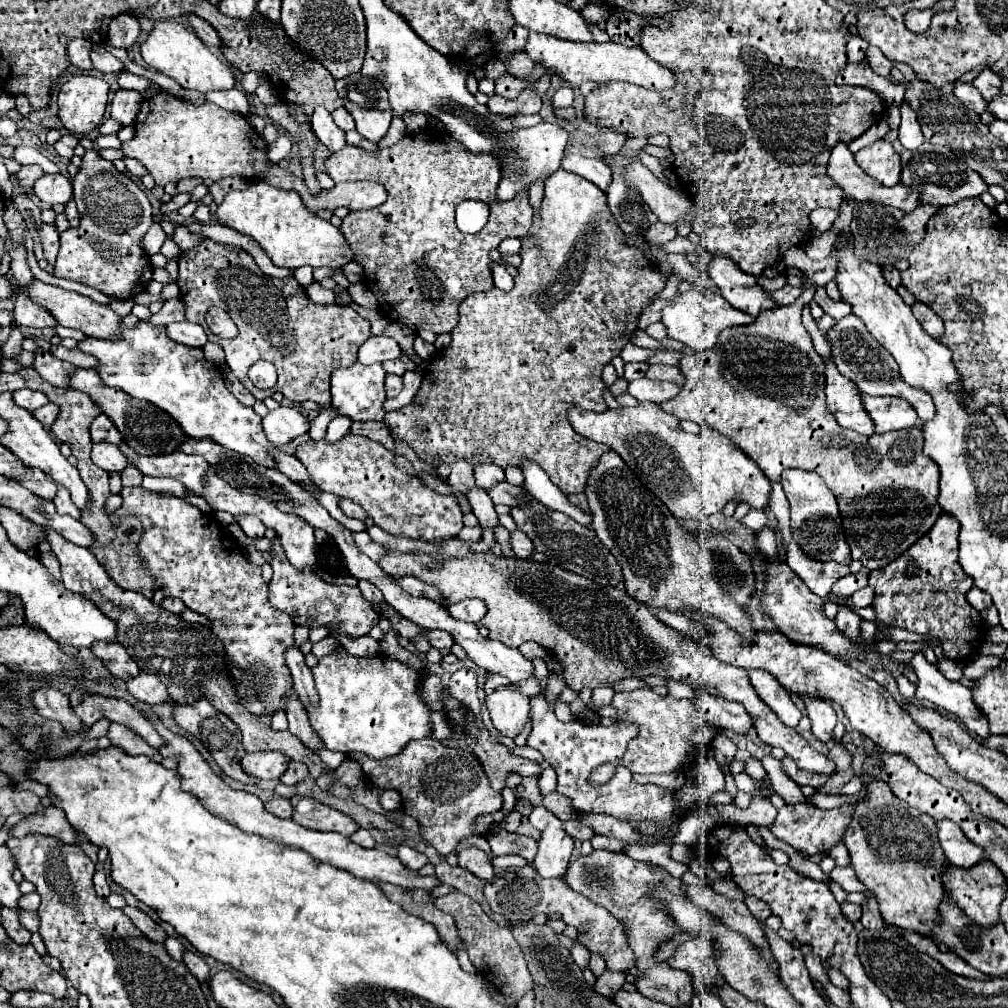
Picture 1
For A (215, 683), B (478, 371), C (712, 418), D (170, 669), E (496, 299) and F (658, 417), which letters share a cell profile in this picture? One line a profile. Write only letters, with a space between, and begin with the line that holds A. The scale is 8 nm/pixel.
A D
B E
C
F

